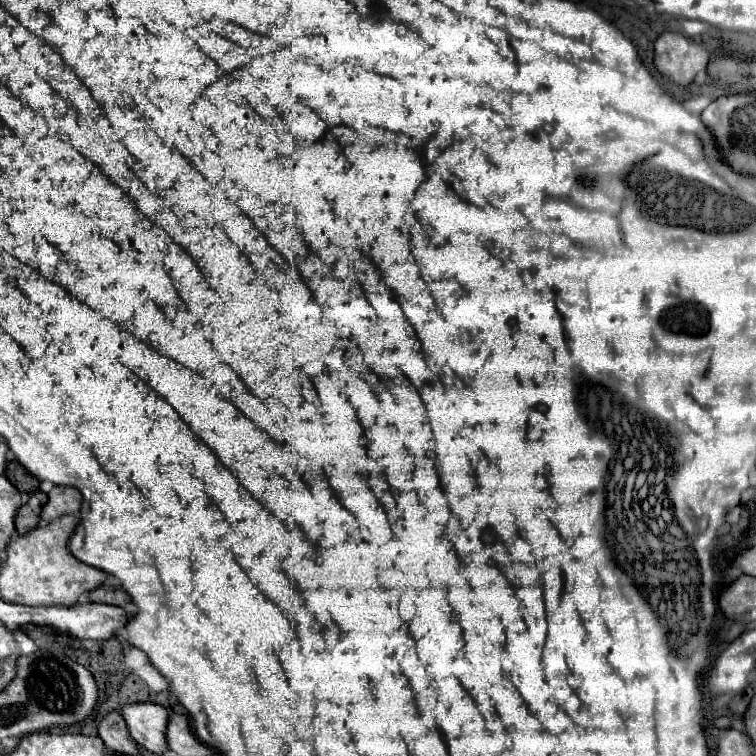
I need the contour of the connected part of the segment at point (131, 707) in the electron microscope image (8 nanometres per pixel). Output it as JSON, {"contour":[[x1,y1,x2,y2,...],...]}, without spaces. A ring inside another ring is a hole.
{"contour":[[142,702,142,704,128,704,122,708,122,716,126,720,130,736,154,754,166,752,166,724,168,712,160,704]]}

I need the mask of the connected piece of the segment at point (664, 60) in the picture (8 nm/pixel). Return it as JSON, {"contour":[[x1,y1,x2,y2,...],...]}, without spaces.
{"contour":[[664,32,654,44,656,68,680,86,686,86,706,68,710,52,702,42,694,42,680,32]]}

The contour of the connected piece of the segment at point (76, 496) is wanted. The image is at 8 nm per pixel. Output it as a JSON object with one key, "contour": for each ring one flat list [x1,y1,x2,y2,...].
{"contour":[[54,486,48,492,48,502,40,512,40,518,44,522,50,522,62,514,72,514,80,516,80,504,82,504,82,494,76,488,68,486]]}

